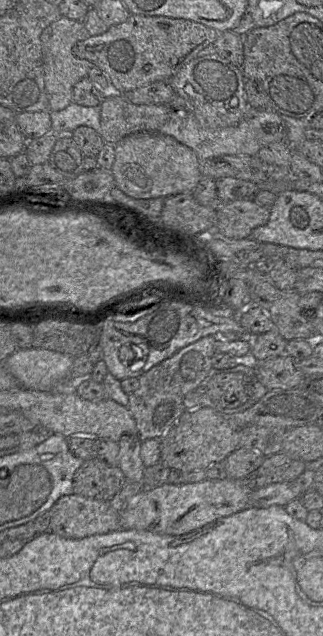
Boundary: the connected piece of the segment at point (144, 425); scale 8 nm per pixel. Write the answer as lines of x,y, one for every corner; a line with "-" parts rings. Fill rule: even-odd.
213,335
203,337
138,377
139,387
129,394
128,409
135,419
137,435
141,441
161,439
186,411
183,403
185,396
213,373
215,341

